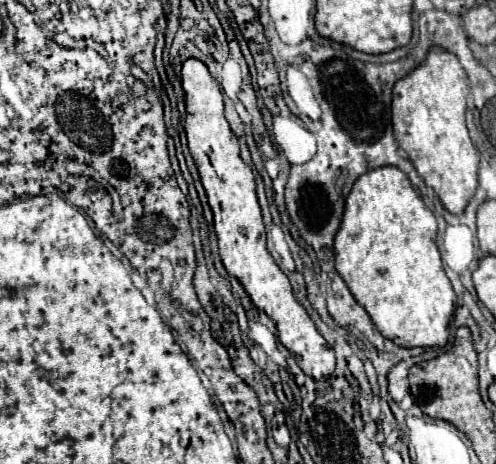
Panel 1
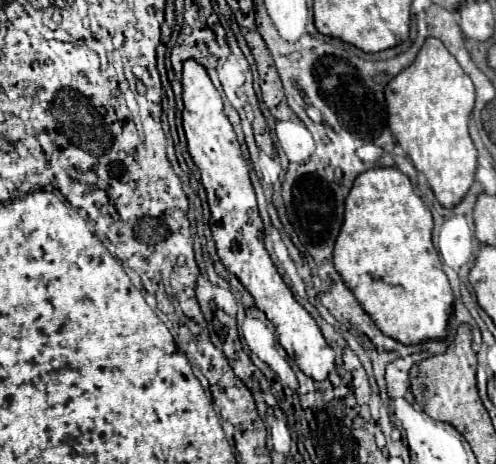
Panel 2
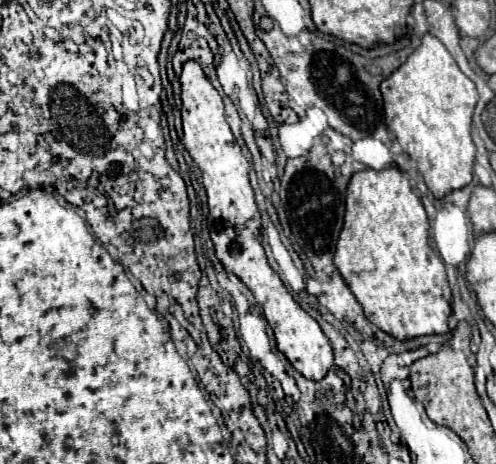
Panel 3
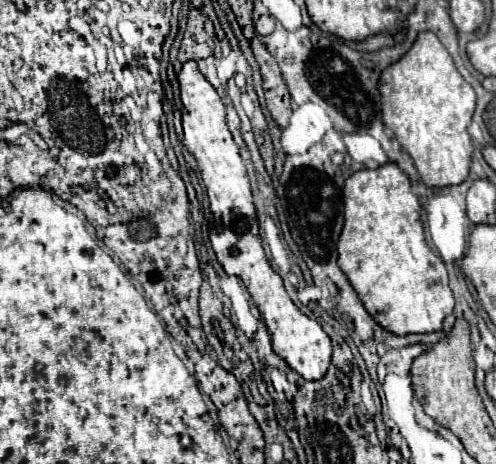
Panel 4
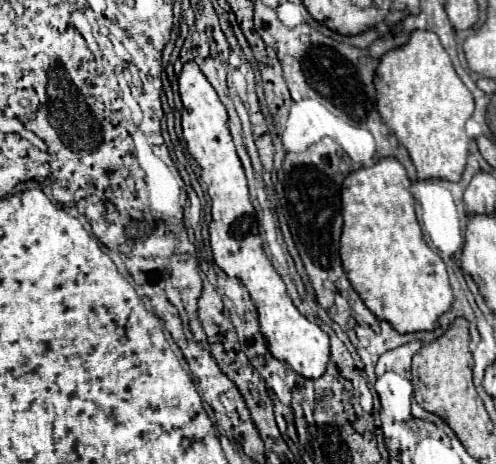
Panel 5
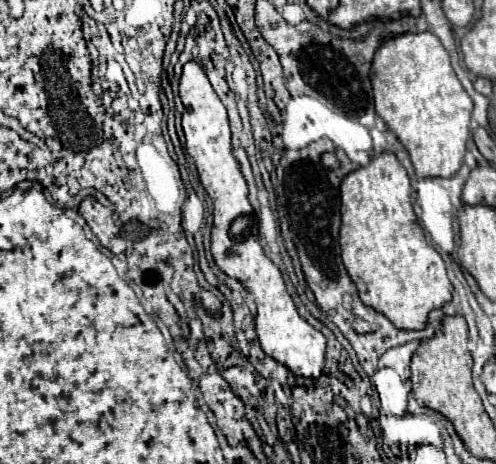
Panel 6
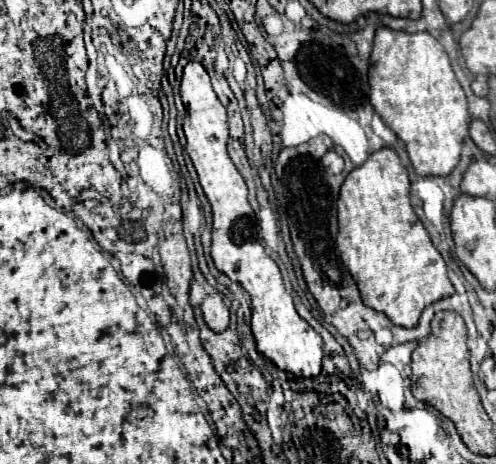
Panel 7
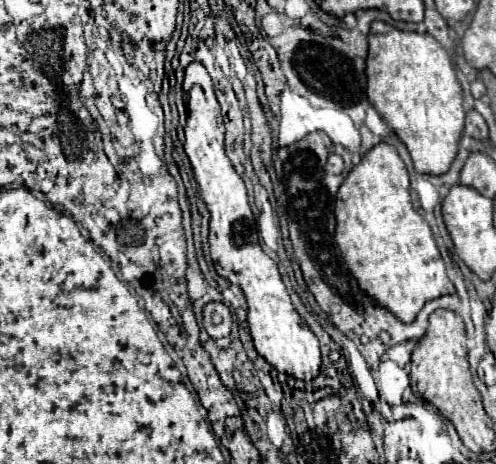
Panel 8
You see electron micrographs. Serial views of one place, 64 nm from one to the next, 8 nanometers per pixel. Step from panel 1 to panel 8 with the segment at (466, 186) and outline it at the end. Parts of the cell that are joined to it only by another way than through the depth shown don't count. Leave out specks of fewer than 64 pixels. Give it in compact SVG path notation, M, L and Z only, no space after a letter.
M374 22L366 60L368 100L384 122L406 144L420 174L446 174L464 134L464 94L446 48L430 34L402 32L386 22Z

